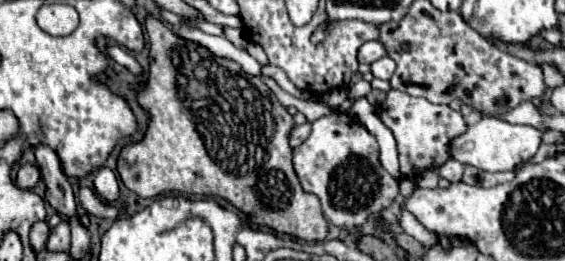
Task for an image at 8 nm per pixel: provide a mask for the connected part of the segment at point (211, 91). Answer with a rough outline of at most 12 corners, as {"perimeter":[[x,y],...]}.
{"perimeter":[[148,16],[142,198],[226,198],[322,242],[294,118],[258,78]]}

